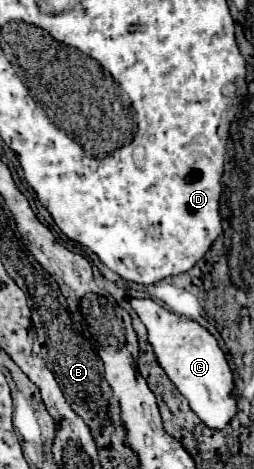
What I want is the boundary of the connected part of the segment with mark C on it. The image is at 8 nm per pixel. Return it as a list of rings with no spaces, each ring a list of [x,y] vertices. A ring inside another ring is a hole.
[[[135,298],[135,312],[147,328],[147,340],[153,346],[161,368],[167,372],[169,380],[177,386],[177,390],[189,400],[191,410],[209,426],[223,430],[237,414],[237,398],[233,394],[235,380],[233,372],[217,346],[217,340],[197,322],[177,316],[155,300],[137,300]]]

